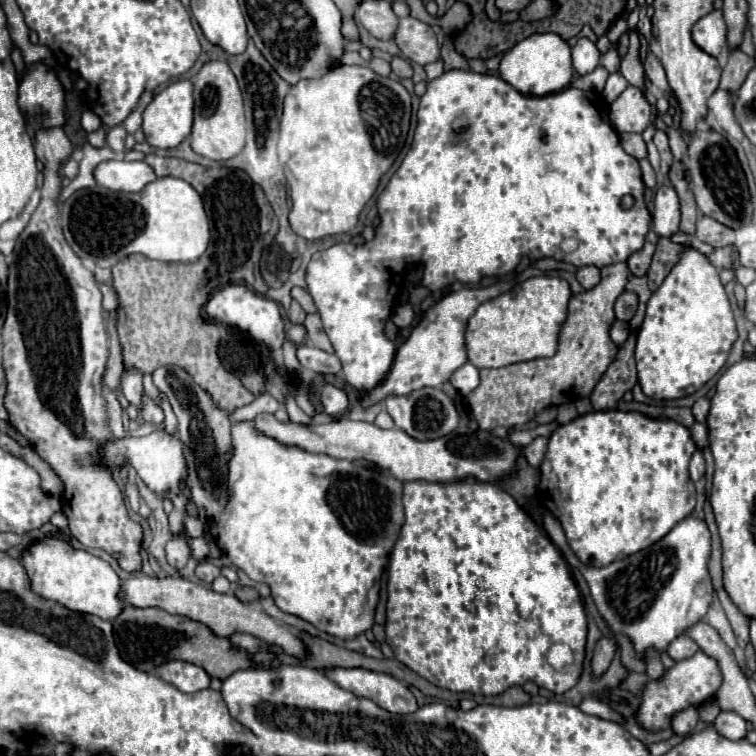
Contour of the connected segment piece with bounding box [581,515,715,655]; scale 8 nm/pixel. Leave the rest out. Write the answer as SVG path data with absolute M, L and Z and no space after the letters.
M689 515L655 545L607 567L581 565L581 571L607 625L613 631L625 633L635 643L635 651L645 655L649 647L665 651L675 637L707 613L715 593L707 571L709 555L711 533L707 523Z

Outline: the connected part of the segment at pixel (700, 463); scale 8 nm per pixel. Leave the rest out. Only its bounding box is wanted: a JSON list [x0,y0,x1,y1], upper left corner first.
[689,451,705,481]

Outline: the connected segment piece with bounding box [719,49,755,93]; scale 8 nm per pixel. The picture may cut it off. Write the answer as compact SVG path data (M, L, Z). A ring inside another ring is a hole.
M731 51L727 57L727 65L723 67L723 75L721 75L721 89L735 93L737 87L741 87L741 83L745 81L745 75L755 67L755 59L745 55L743 51Z

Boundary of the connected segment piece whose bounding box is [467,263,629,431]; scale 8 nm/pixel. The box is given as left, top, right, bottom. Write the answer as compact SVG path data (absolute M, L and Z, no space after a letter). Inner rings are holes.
M615 263L603 267L603 277L597 287L571 295L567 319L559 329L557 353L553 357L513 363L501 369L481 369L479 387L467 395L467 403L481 429L491 431L495 427L527 425L549 405L561 405L569 397L591 395L593 387L617 355L617 345L611 341L609 329L615 321L615 299L625 291L627 277L627 263Z

